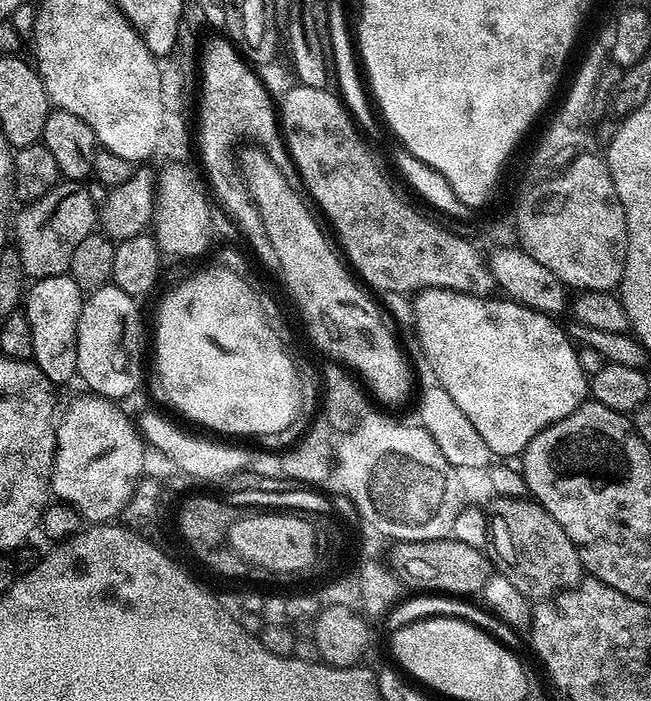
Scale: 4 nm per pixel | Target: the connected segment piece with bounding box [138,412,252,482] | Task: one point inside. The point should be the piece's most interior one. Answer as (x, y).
(203, 459)

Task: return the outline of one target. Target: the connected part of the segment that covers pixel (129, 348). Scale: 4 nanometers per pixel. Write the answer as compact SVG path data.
M109 282L104 287L87 293L82 314L78 318L78 366L79 379L89 393L102 396L113 402L123 402L127 396L136 392L140 384L140 335L144 328L140 325L140 308L137 297L126 294L115 284Z

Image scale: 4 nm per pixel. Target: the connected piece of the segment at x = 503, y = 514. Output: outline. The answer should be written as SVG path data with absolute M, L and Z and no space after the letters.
M497 495L487 513L491 559L499 575L510 578L526 599L547 602L580 584L585 570L578 550L541 504L531 498Z

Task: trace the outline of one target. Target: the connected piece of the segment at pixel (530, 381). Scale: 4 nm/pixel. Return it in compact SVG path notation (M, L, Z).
M428 288L424 292L417 292L414 296L414 329L420 335L420 344L424 347L426 355L432 359L432 364L436 367L436 376L439 387L454 398L454 403L462 409L462 414L470 418L470 423L474 425L474 430L482 434L486 446L490 446L493 457L507 458L510 456L520 456L524 448L529 444L543 428L549 428L554 422L574 414L581 404L585 403L590 396L590 377L582 370L578 362L578 348L571 336L563 327L556 325L557 321L548 316L545 312L536 312L524 304L518 304L511 298L501 298L502 300L485 299L483 296L471 296L469 292L455 292L445 288Z

